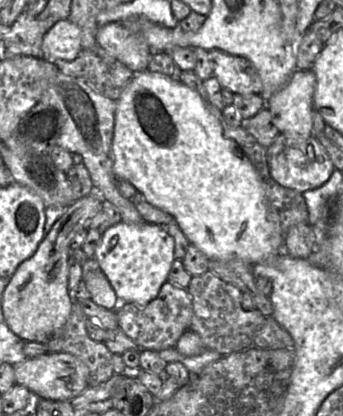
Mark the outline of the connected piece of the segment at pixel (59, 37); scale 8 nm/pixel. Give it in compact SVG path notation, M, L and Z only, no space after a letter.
M70 19L55 23L44 35L42 57L50 62L71 62L82 51L81 30Z

